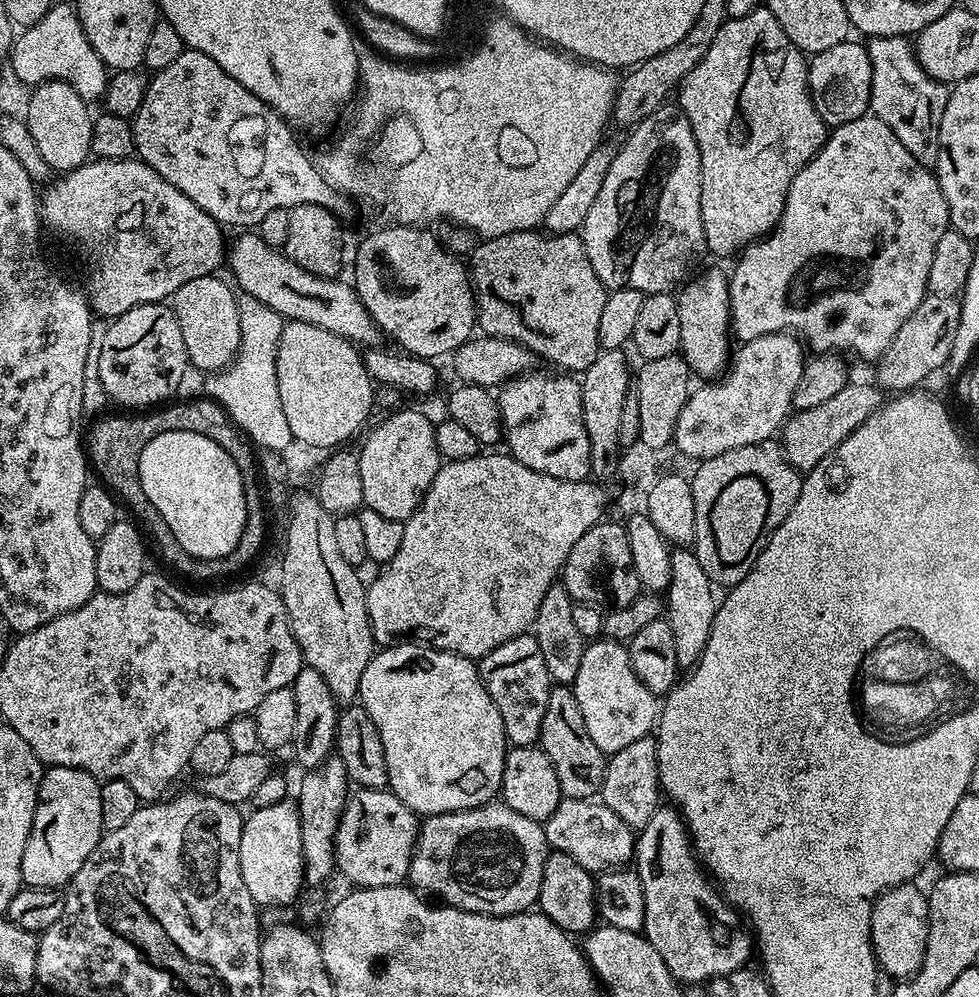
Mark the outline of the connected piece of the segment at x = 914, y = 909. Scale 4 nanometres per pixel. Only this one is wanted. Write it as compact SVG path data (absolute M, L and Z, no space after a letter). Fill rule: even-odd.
M909 882L899 884L893 888L887 888L872 904L872 917L870 918L870 930L872 931L872 950L876 954L877 965L884 968L893 976L893 981L907 981L922 966L922 960L926 954L926 938L928 937L928 898L922 891L919 883Z

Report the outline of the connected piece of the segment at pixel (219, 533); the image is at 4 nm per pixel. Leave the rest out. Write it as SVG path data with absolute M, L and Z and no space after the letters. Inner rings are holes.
M170 430L168 433L158 434L142 450L138 474L150 507L162 514L166 526L170 526L170 534L174 534L178 546L182 546L186 554L199 560L221 560L238 546L248 517L244 497L244 472L218 443L187 430Z

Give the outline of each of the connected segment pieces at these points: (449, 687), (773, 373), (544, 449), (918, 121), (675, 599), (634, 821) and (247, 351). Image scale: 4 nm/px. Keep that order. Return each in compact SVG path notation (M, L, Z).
M397 642L391 646L381 647L372 655L362 674L358 700L370 714L370 718L374 718L374 726L378 726L378 734L382 738L382 750L386 754L388 788L411 812L415 812L417 817L470 810L483 804L493 803L497 799L504 773L504 759L510 745L502 726L502 714L498 714L498 706L494 706L494 698L490 698L482 682L479 667L469 657L459 656L453 652L443 652L437 648L426 648L415 642Z
M771 332L762 334L762 338L743 341L739 347L737 352L735 349L723 375L711 382L701 383L704 385L689 395L686 406L682 406L682 414L678 414L674 448L682 455L689 456L693 462L714 458L740 446L773 439L793 411L794 390L798 390L798 380L802 378L806 363L805 345L791 332Z
M533 371L517 376L499 389L500 417L504 419L507 451L522 466L559 480L582 480L591 473L590 438L582 414L580 380L572 374L543 376Z
M874 36L867 41L866 47L872 67L871 115L886 122L886 126L898 134L898 142L902 142L902 146L922 162L922 166L932 168L940 153L940 127L949 85L941 84L922 70L913 41L908 36Z
M691 547L672 548L670 570L672 573L666 593L666 619L674 633L676 667L680 670L691 670L700 663L702 650L706 650L706 642L710 642L710 630L714 626L714 614L718 607L717 589L706 570L702 570L702 565Z
M651 735L638 738L638 742L630 742L630 746L607 757L598 796L602 803L614 810L614 814L618 814L618 818L622 818L622 822L626 822L626 826L634 830L644 828L646 822L654 818L656 809L662 804L662 793L658 778L658 750Z
M257 300L248 302L248 305L245 303L240 310L240 349L236 359L228 365L226 370L207 377L208 391L206 391L211 399L225 409L232 423L257 449L265 448L282 453L287 453L288 447L293 447L294 444L290 434L290 425L286 423L286 413L282 410L282 398L278 394L278 370L276 369L278 342L282 338L285 323L284 317L270 310L270 306Z

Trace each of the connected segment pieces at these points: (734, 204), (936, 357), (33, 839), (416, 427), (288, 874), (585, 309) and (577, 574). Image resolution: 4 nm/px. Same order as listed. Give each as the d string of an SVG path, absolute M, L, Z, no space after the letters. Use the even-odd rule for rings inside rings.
M761 6L745 16L733 16L725 20L722 30L718 30L718 34L714 37L710 50L706 50L702 62L698 62L698 66L694 66L694 70L690 70L690 74L686 74L686 78L680 83L679 96L678 107L684 111L690 122L700 155L700 185L702 186L700 213L708 243L708 252L712 254L717 252L720 256L728 256L731 252L733 254L739 253L747 248L753 240L768 235L776 227L776 222L782 214L784 203L788 198L788 191L798 174L798 170L802 170L802 166L806 166L816 157L818 150L828 139L829 129L818 114L808 89L808 60L805 53L801 52L794 42L790 42L786 30L782 30L778 18L774 18L774 14L766 6Z
M927 295L924 301L902 322L902 330L894 334L894 342L875 365L875 383L885 393L903 394L915 389L927 376L935 377L940 367L950 358L954 338L958 335L960 301L955 296Z
M49 767L45 771L40 780L30 838L26 838L26 850L22 854L22 881L27 887L63 889L82 870L82 862L90 858L105 831L100 785L97 777L77 768Z
M412 408L400 411L385 415L388 417L365 438L358 467L362 478L363 507L382 514L382 518L405 521L415 514L426 490L430 490L430 482L434 482L434 474L438 474L442 457L435 442L433 422Z
M285 798L274 802L274 806L262 806L249 813L244 821L240 843L242 882L246 882L246 890L250 890L250 898L254 898L258 906L264 907L265 904L268 908L276 908L279 904L295 905L301 895L304 878L297 801Z
M529 230L484 238L479 243L472 252L472 264L470 260L479 331L486 336L503 336L505 340L513 340L539 359L541 356L557 364L560 367L557 369L583 374L602 351L598 322L602 322L602 306L606 306L609 293L598 274L594 274L594 266L590 266L583 239L576 232L545 234L540 230Z
M601 522L586 530L574 550L566 558L562 569L562 583L576 604L591 604L604 610L625 608L641 595L638 574L634 574L634 558L630 558L630 542L623 523Z

